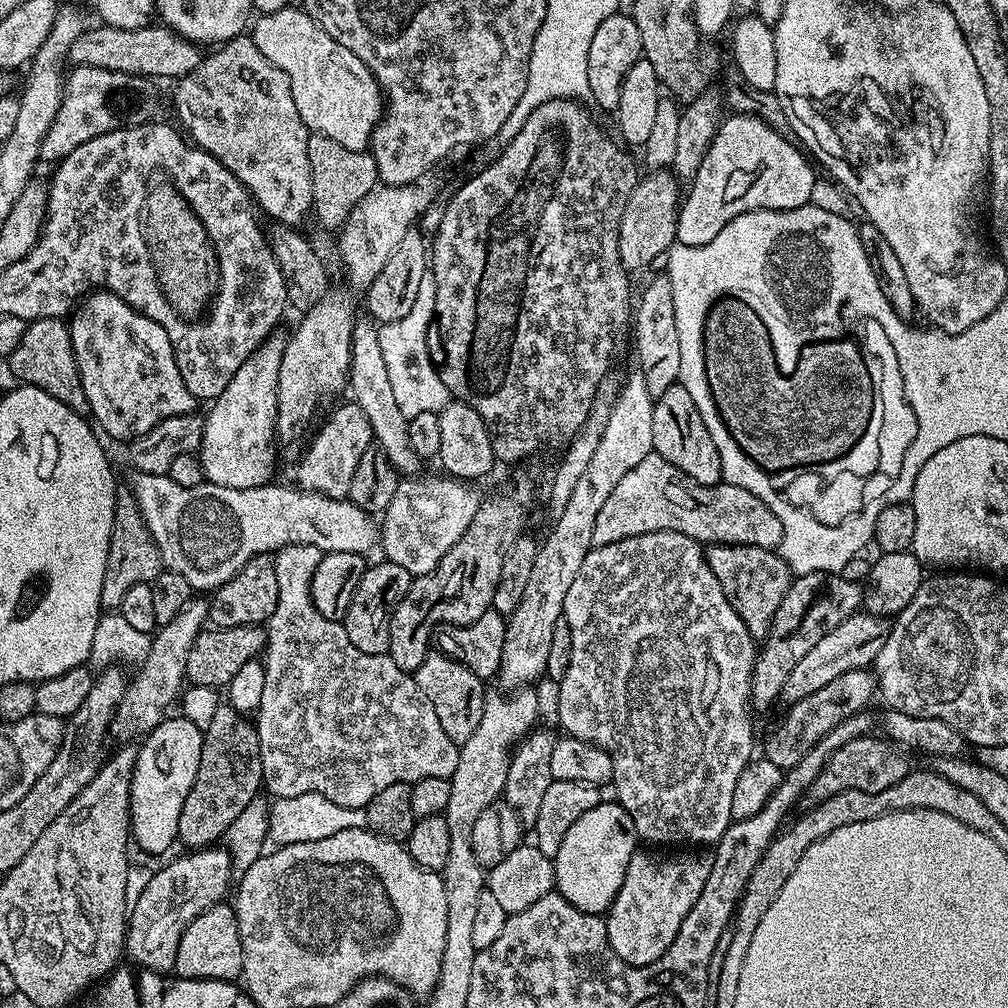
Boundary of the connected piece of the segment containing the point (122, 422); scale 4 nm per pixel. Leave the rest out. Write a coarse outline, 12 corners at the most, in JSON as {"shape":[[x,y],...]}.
{"shape":[[107,290],[67,326],[88,412],[131,442],[197,411],[166,330]]}

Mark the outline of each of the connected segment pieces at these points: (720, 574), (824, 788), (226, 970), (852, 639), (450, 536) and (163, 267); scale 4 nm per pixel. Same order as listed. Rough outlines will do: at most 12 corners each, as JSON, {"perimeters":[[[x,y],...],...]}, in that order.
{"perimeters":[[[713,544],[706,555],[753,641],[794,579],[779,551]],[[867,736],[830,756],[807,807],[844,790],[881,793],[902,782],[909,757]],[[231,903],[182,934],[174,969],[185,980],[236,982],[242,938]],[[889,617],[844,619],[790,670],[779,701],[797,704],[873,665]],[[447,474],[401,479],[383,555],[415,578],[466,534],[481,493]],[[178,188],[142,227],[160,289],[187,320],[220,283],[215,245]]]}

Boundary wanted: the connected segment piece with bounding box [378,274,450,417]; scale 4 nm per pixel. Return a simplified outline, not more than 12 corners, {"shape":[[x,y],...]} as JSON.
{"shape":[[434,278],[414,307],[379,325],[394,399],[406,417],[450,403],[428,353]]}

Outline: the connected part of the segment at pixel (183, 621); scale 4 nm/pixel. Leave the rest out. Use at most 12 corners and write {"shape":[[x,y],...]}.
{"shape":[[193,598],[152,636],[112,715],[111,735],[153,732],[186,684],[186,658],[209,620]]}

